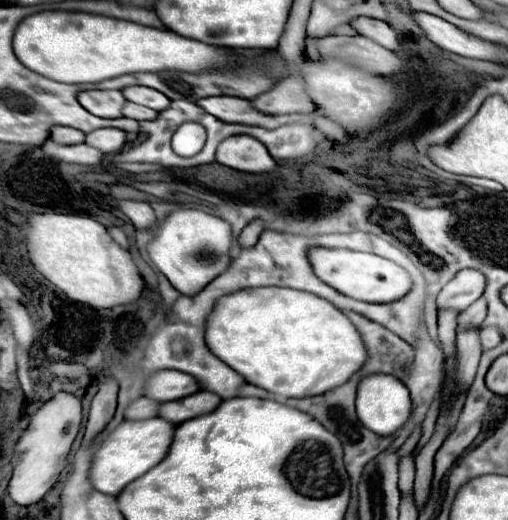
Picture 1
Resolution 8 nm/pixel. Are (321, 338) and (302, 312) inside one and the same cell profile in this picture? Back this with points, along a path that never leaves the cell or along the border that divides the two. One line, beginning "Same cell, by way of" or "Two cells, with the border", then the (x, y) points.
Same cell, by way of (312, 325)

